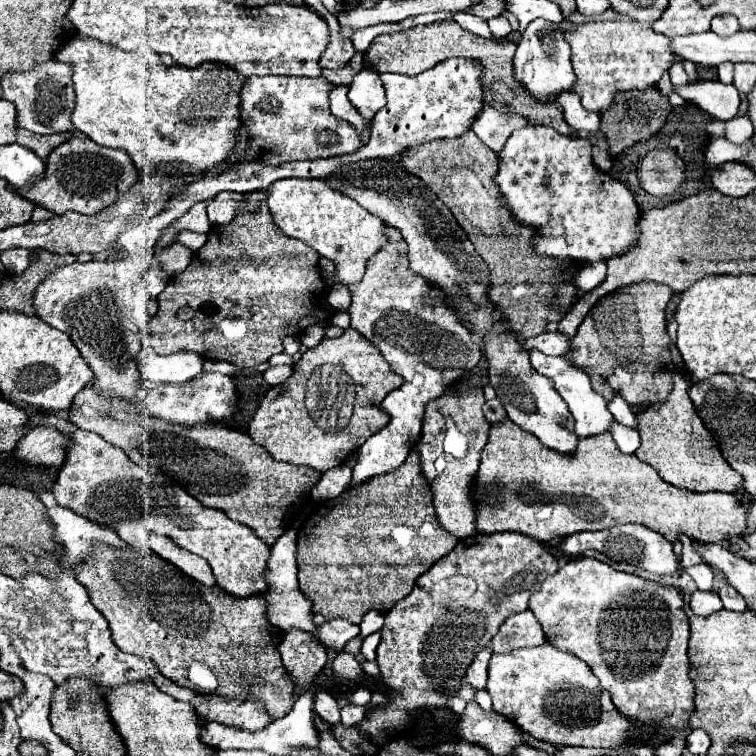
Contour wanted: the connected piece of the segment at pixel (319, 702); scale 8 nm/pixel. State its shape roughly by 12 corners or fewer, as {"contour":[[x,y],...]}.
{"contour":[[322,688],[314,712],[328,724],[340,722],[338,702]]}

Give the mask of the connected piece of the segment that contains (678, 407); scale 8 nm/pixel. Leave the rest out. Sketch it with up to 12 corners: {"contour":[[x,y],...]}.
{"contour":[[684,374],[642,408],[636,456],[694,492],[742,486],[696,414]]}

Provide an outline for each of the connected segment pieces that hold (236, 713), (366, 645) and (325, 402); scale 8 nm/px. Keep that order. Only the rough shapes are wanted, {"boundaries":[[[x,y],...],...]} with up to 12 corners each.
{"boundaries":[[[202,702],[196,712],[224,726],[264,730],[258,702]],[[380,632],[370,634],[362,642],[362,656],[376,660]],[[358,330],[264,394],[248,434],[326,472],[390,422],[402,378]]]}

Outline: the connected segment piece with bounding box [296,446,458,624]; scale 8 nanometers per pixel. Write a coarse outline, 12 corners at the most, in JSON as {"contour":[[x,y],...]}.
{"contour":[[414,446],[316,504],[300,590],[326,620],[386,614],[452,552]]}

